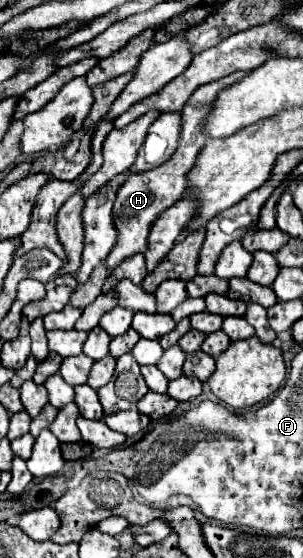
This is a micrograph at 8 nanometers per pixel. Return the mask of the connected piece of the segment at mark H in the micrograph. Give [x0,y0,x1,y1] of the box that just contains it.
[105,72,245,270]

